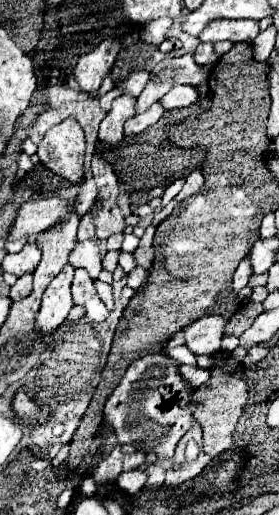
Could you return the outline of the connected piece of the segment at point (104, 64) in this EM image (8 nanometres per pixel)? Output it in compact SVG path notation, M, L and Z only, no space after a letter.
M104 40L98 48L94 48L90 54L84 54L78 60L74 76L84 92L90 94L90 92L96 92L100 88L102 78L112 68L118 50L120 50L118 40Z

